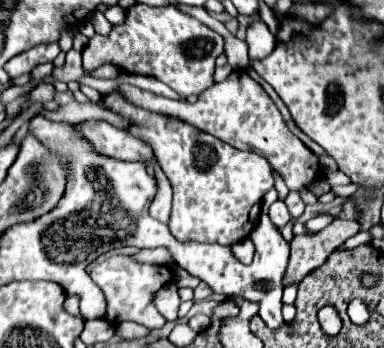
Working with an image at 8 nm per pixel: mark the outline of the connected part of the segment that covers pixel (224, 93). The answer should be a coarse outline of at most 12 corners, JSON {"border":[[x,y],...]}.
{"border":[[234,70],[198,102],[120,84],[138,108],[176,116],[264,156],[288,190],[318,174],[266,90]]}

